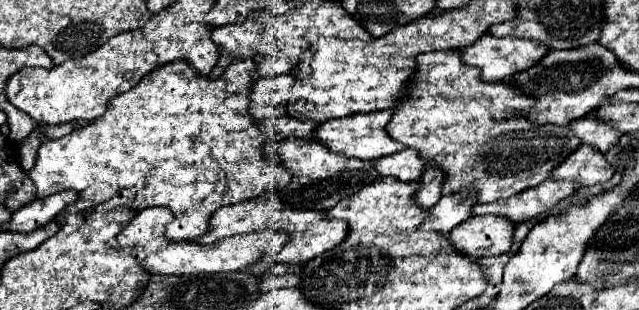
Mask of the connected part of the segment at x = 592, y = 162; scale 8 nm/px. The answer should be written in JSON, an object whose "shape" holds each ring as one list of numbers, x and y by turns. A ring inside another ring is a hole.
{"shape":[[582,145,578,151,572,151,564,163,554,169,550,175,552,181,574,181,580,185,606,183,614,175,614,167,598,153,596,149]]}

